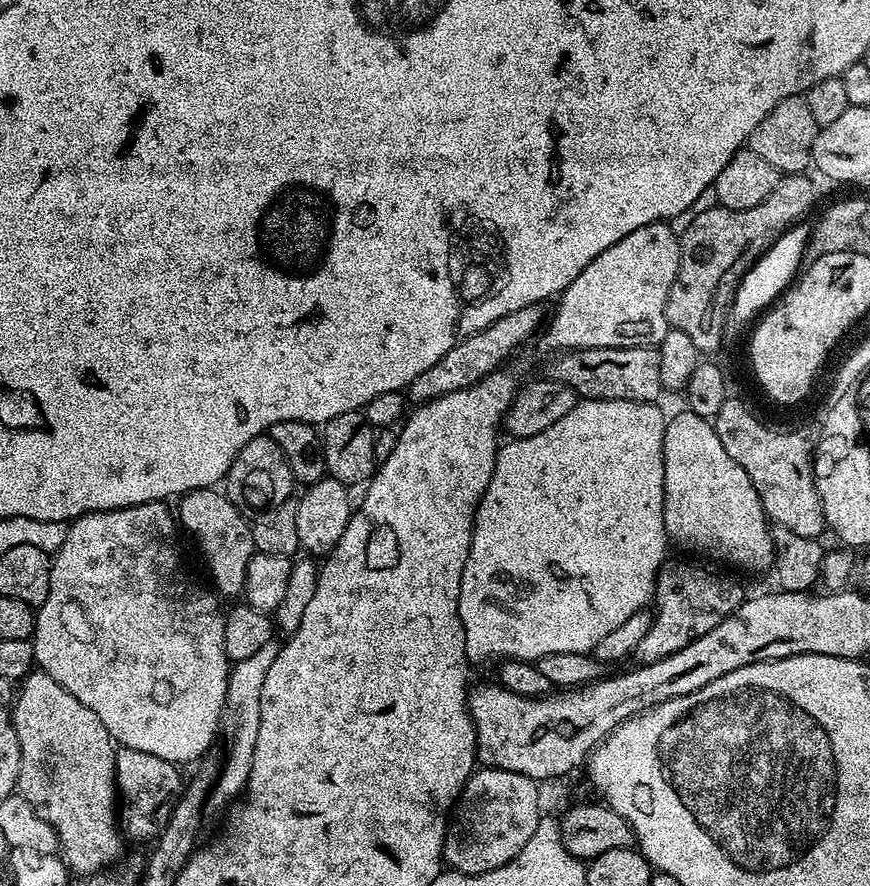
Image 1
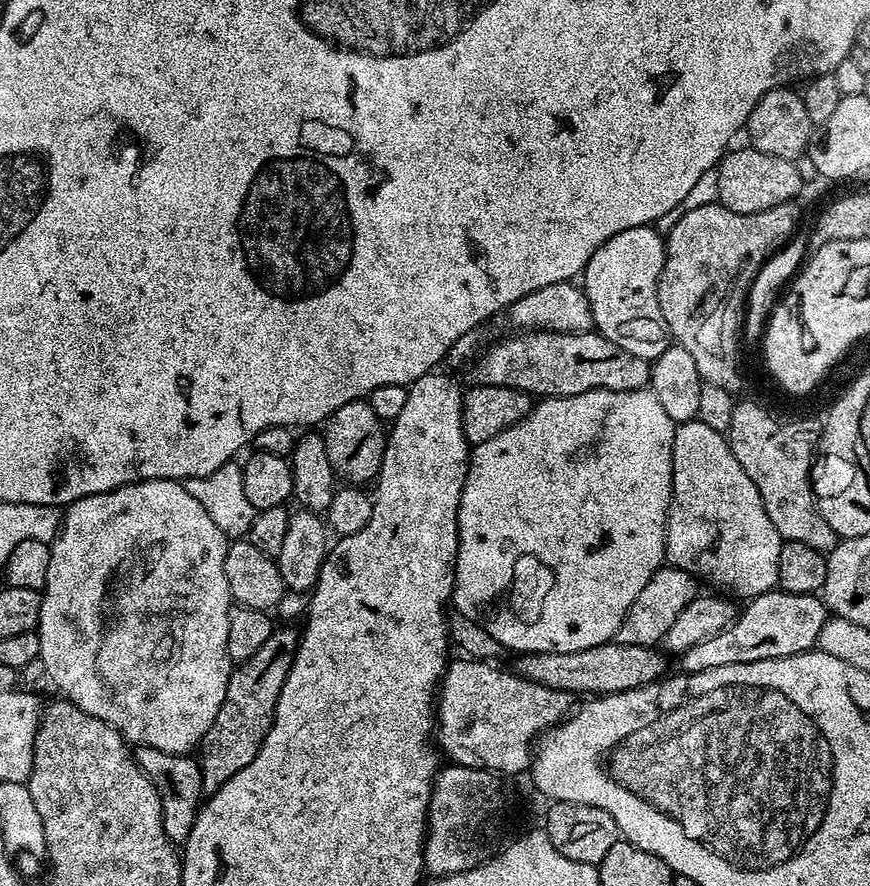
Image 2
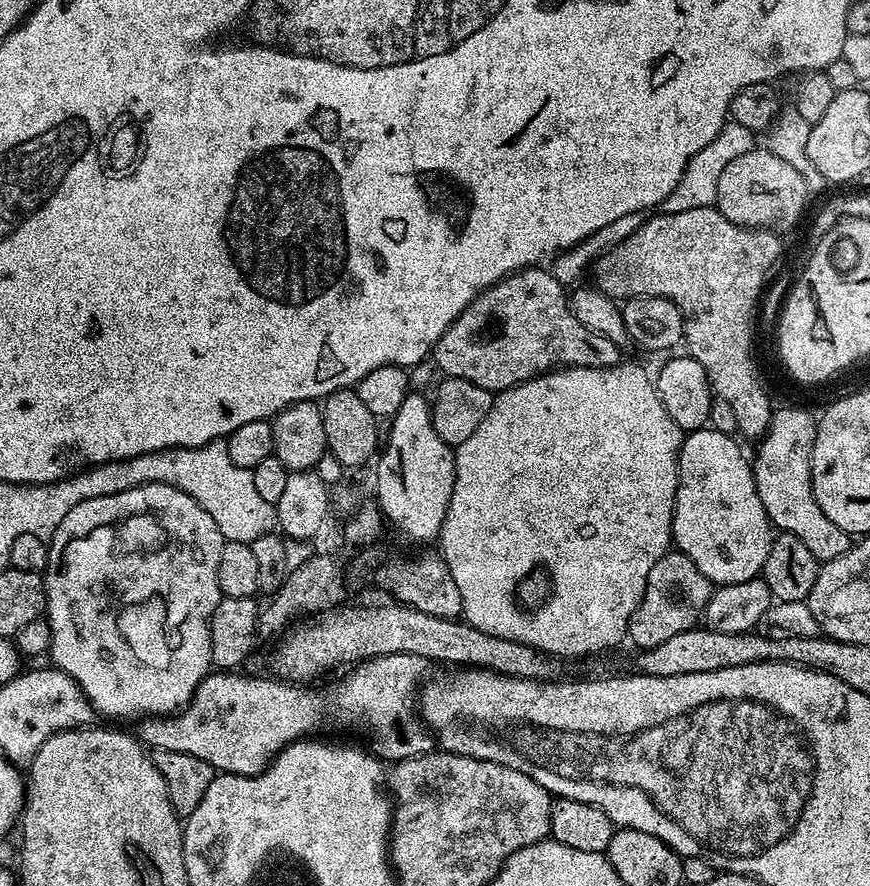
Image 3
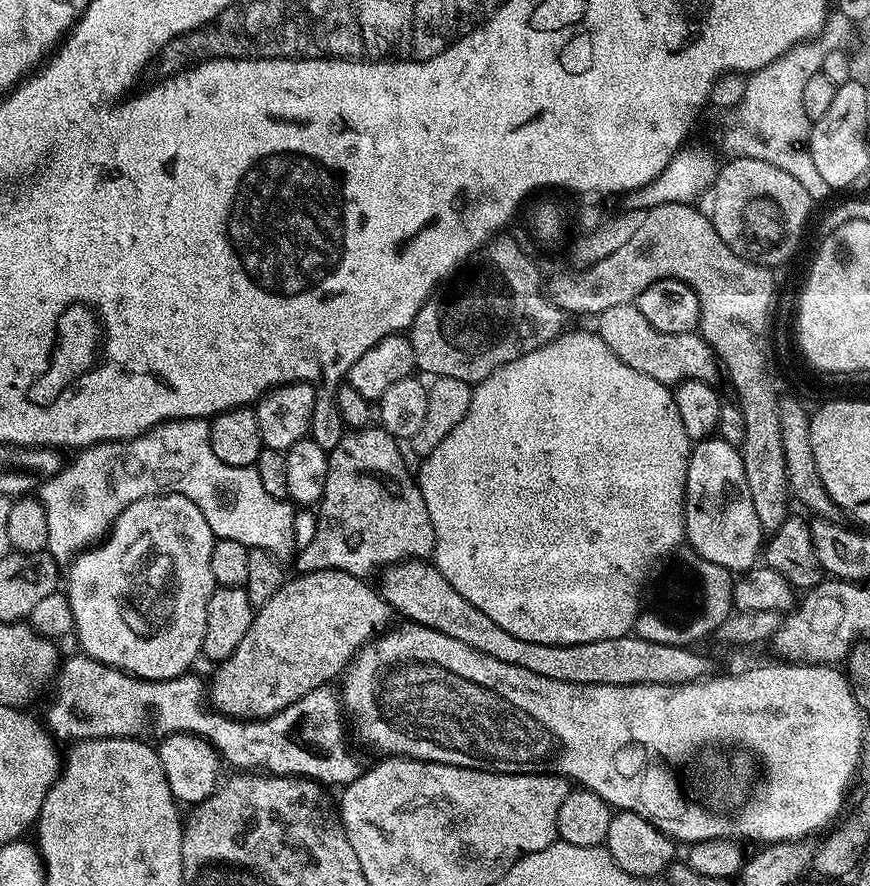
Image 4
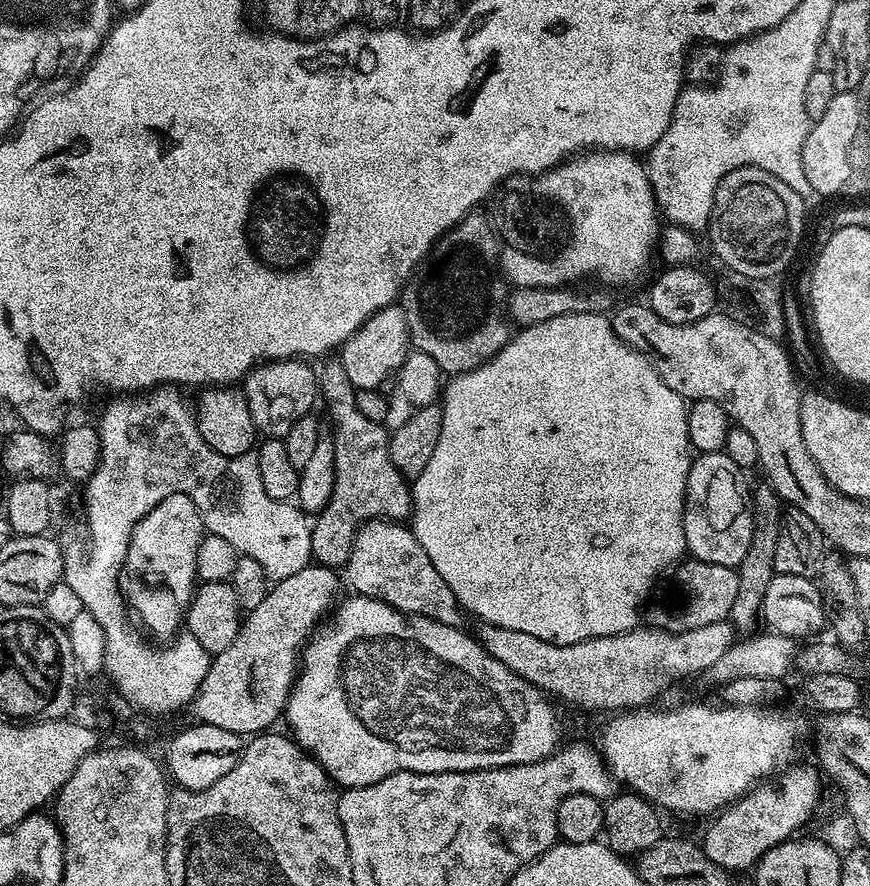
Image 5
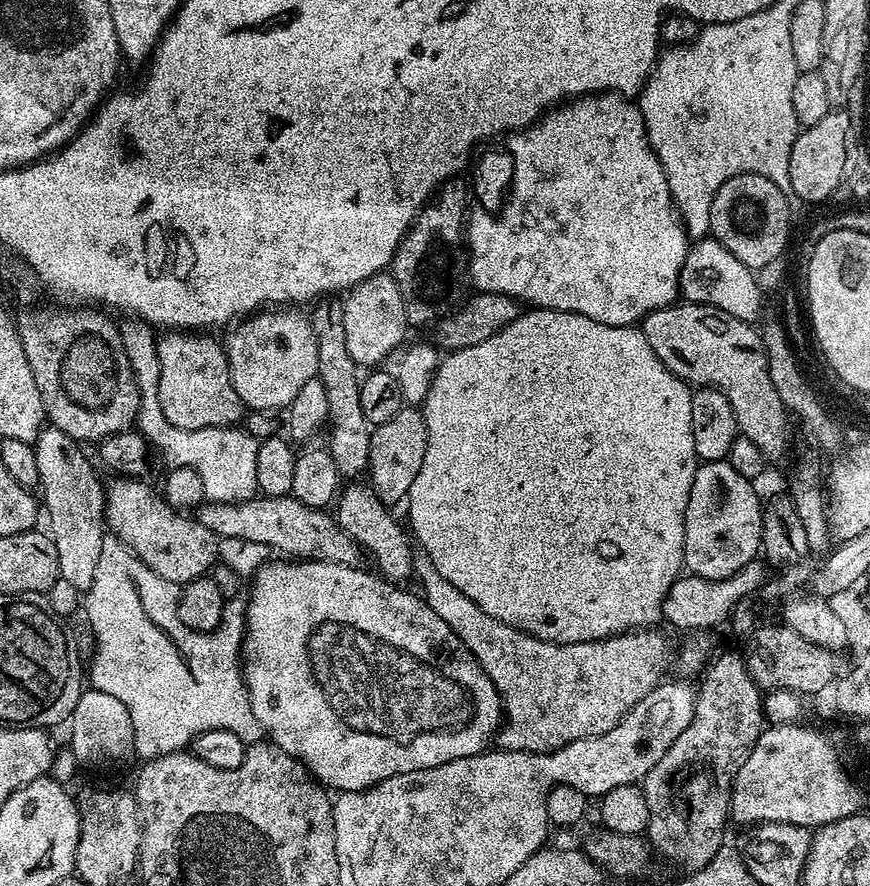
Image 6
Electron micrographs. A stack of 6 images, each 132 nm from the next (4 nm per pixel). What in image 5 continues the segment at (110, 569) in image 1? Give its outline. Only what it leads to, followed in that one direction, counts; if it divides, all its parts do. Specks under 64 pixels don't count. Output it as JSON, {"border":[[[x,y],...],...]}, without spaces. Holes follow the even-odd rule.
{"border":[[[185,492],[162,498],[162,502],[143,516],[132,531],[119,578],[120,591],[127,607],[136,611],[145,628],[160,639],[157,641],[171,641],[181,631],[188,603],[198,587],[196,555],[205,535],[205,517],[200,515]]]}

